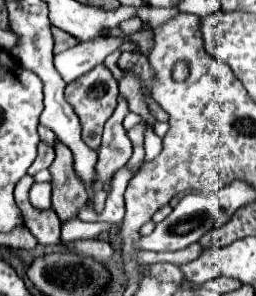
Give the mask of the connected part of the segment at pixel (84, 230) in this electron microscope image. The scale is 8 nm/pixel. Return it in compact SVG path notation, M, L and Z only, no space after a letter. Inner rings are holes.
M74 219L74 221L66 221L66 225L62 225L62 235L60 239L64 243L70 243L70 241L78 241L78 239L94 239L96 235L100 235L102 231L108 231L112 225L108 223L84 223L80 219Z

